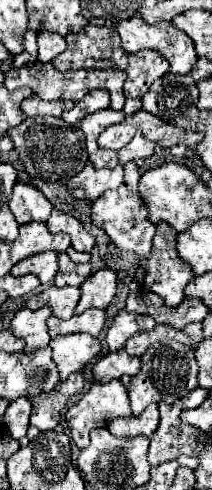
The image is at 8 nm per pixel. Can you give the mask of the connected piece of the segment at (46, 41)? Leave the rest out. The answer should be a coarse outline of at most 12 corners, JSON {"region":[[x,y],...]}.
{"region":[[53,32],[37,34],[37,62],[51,62],[67,42]]}

